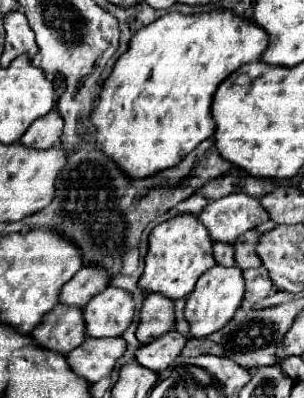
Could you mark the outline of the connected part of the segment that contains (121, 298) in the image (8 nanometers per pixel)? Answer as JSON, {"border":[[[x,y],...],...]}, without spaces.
{"border":[[[109,286],[83,308],[85,332],[91,338],[121,336],[131,324],[133,314],[135,308],[131,294]]]}

